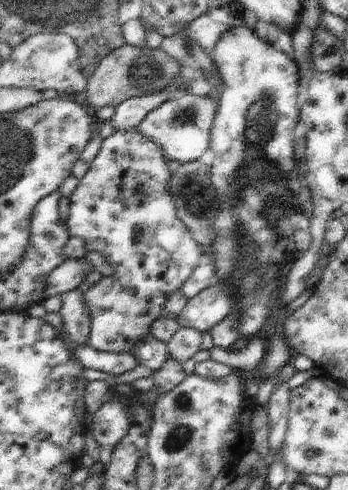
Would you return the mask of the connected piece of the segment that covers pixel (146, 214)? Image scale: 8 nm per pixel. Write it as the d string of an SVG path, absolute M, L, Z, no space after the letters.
M137 127L115 129L101 141L87 173L79 179L69 197L69 215L65 221L67 237L81 239L85 251L99 251L103 261L111 267L111 275L101 275L85 293L81 293L89 317L87 347L99 353L131 353L137 341L151 335L151 323L159 317L167 299L179 291L189 275L201 265L201 247L197 247L189 229L177 219L175 203L169 193L173 171L167 163L169 159L163 155L163 149L151 137L139 133Z

